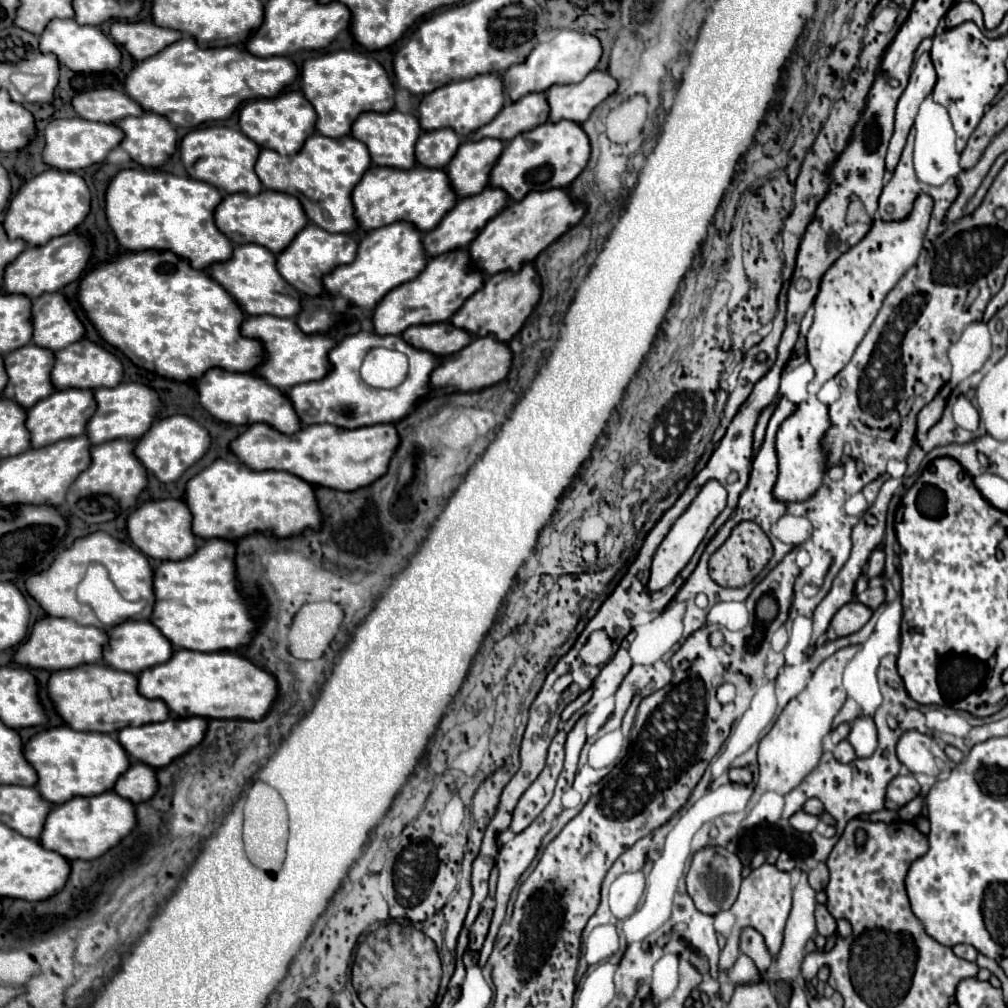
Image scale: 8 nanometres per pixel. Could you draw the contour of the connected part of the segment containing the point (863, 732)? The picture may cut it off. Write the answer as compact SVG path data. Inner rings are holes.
M856 717L850 723L850 735L848 735L850 745L854 747L858 757L868 757L874 753L874 749L878 747L876 743L876 725L872 717Z

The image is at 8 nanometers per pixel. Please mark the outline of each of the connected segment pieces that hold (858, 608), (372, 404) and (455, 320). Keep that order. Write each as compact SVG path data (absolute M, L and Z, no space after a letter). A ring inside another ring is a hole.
M850 601L846 603L834 617L830 627L836 631L838 637L848 637L852 633L856 633L858 629L862 629L866 625L866 621L870 619L872 611L864 605L860 605L858 601Z
M360 331L360 333L350 335L344 341L340 341L330 351L328 361L330 361L330 371L326 373L326 377L322 377L318 381L310 381L310 383L300 383L300 385L294 385L292 389L284 391L284 395L292 401L292 407L302 425L332 423L332 425L338 425L344 429L358 429L358 427L376 425L376 423L398 423L416 407L416 401L428 393L430 373L440 363L432 353L410 347L400 335L378 337L378 335L366 333L366 331ZM374 347L396 349L408 357L410 369L408 369L404 383L400 383L394 389L374 389L364 383L364 379L360 377L360 365L362 365L366 353L372 351Z
M524 263L520 271L502 271L490 275L484 281L484 287L474 293L450 319L450 323L458 329L468 331L476 337L494 335L498 341L508 343L524 325L526 317L532 313L534 305L540 299L540 277L532 263Z

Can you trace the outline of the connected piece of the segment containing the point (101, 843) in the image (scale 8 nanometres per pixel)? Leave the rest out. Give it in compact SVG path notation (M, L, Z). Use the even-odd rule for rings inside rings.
M106 791L92 797L72 797L66 803L54 805L46 817L40 845L44 849L56 851L68 861L72 859L96 859L114 847L122 837L126 837L136 825L134 805L114 791Z

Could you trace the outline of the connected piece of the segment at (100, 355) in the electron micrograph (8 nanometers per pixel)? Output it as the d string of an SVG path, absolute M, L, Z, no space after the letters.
M80 339L76 343L72 343L70 347L58 351L54 355L54 367L50 373L52 385L54 389L62 391L62 389L98 389L98 387L114 387L120 383L122 377L122 363L104 347L88 341L88 339Z

